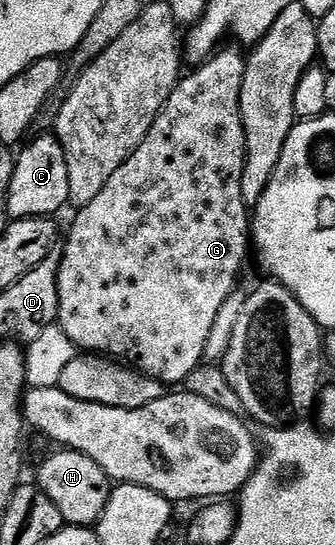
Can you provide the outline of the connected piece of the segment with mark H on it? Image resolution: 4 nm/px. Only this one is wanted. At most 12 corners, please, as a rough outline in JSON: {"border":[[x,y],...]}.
{"border":[[53,450],[35,483],[66,525],[89,528],[109,475],[87,454]]}

